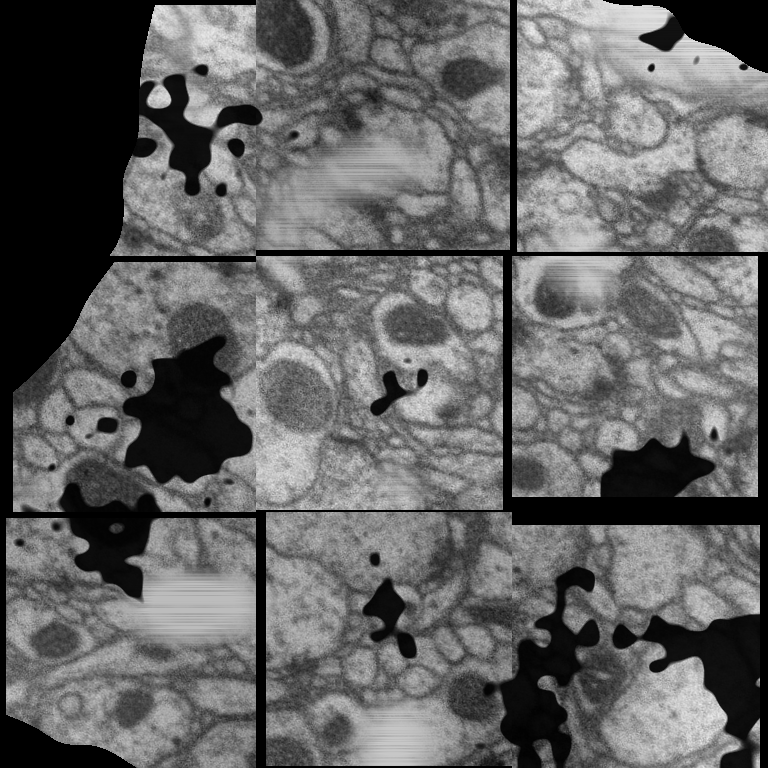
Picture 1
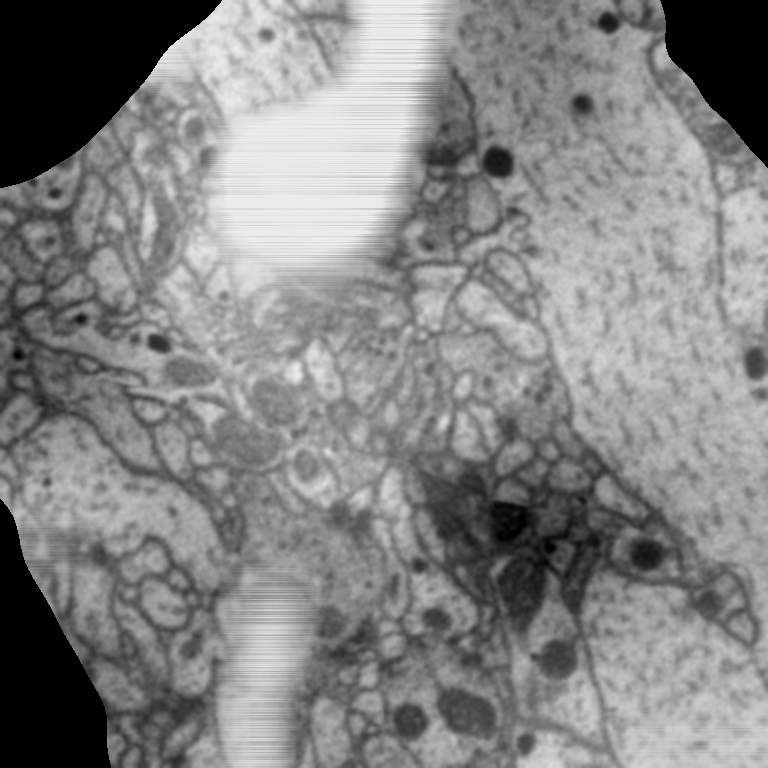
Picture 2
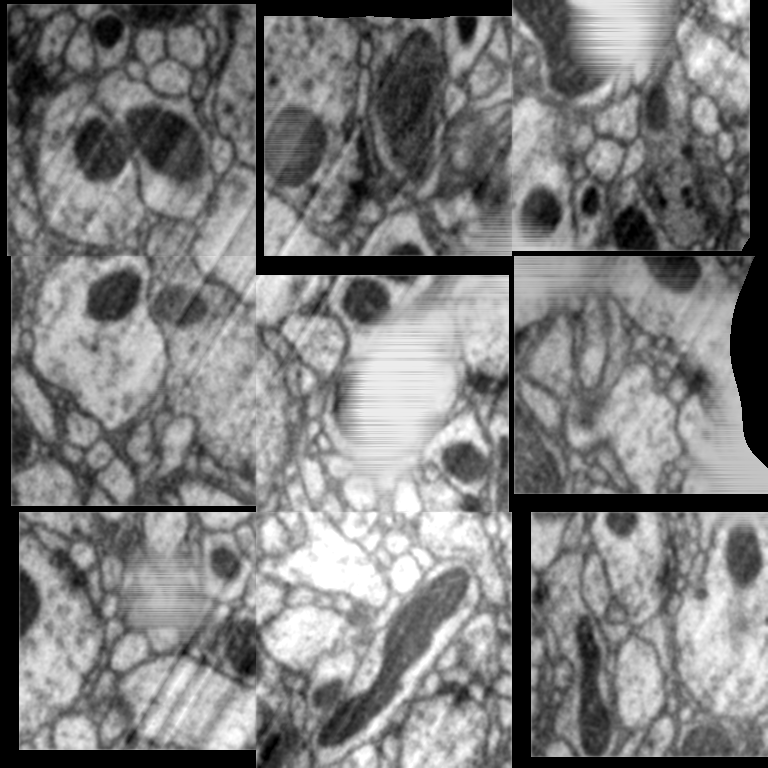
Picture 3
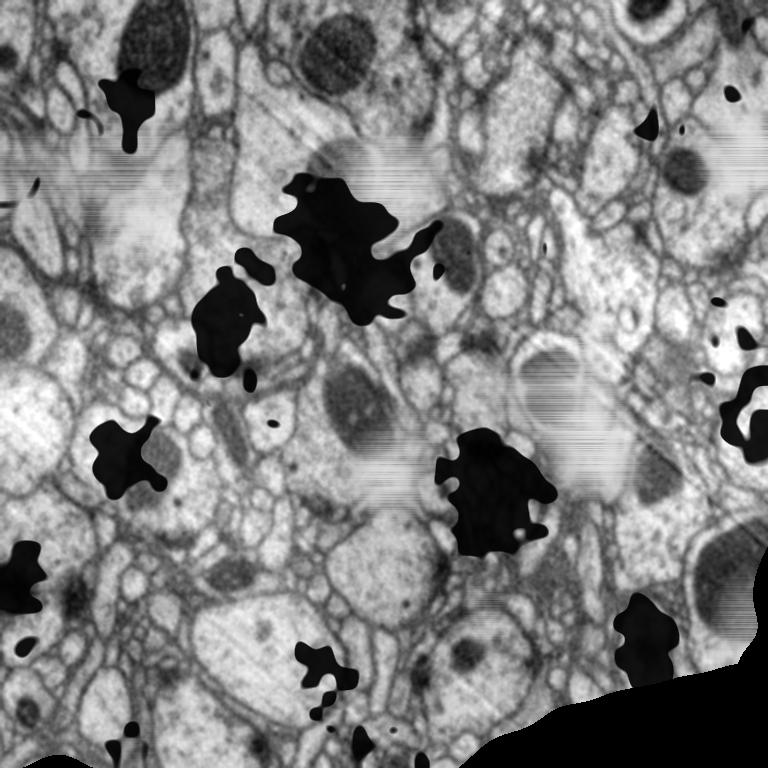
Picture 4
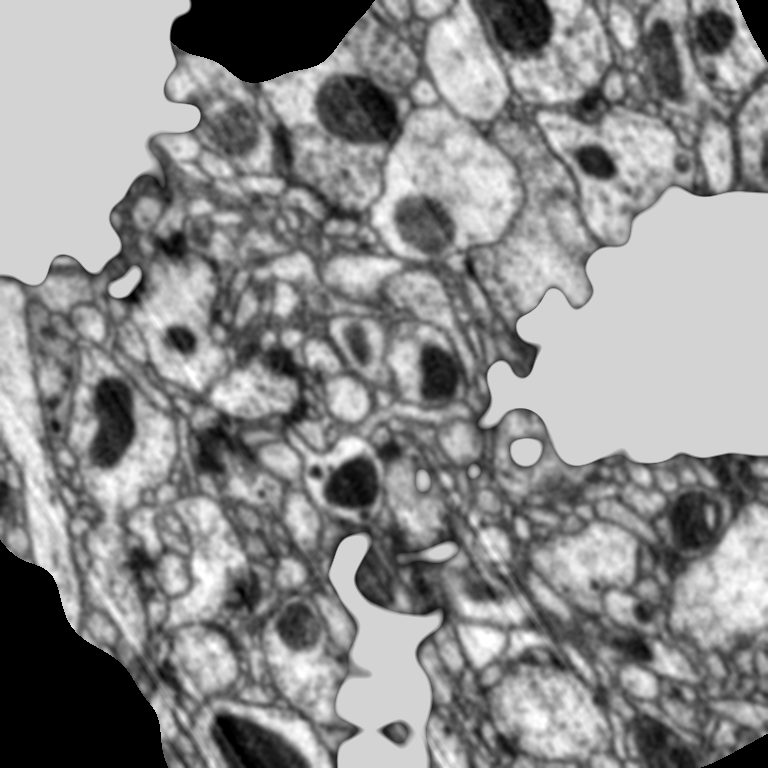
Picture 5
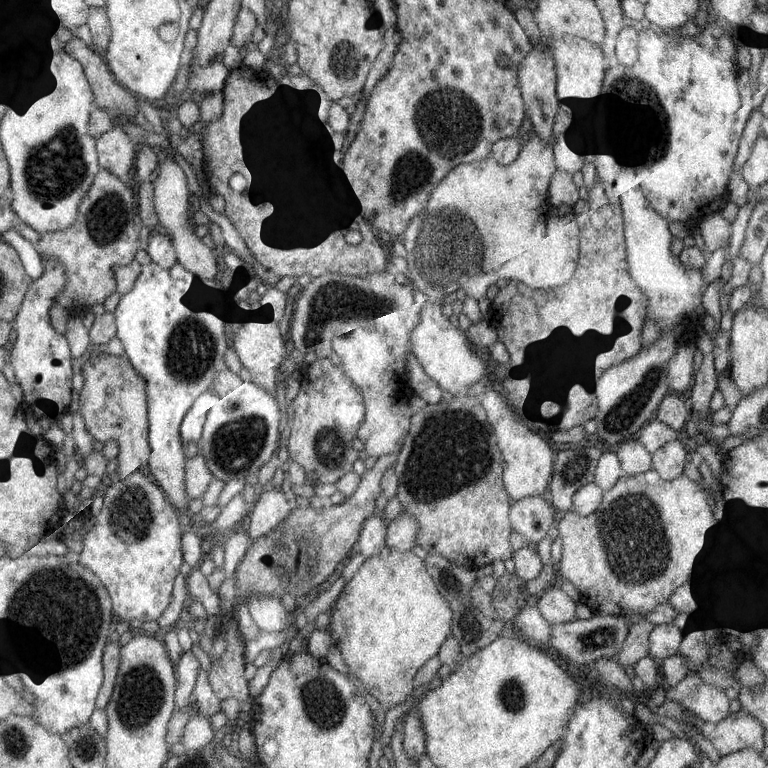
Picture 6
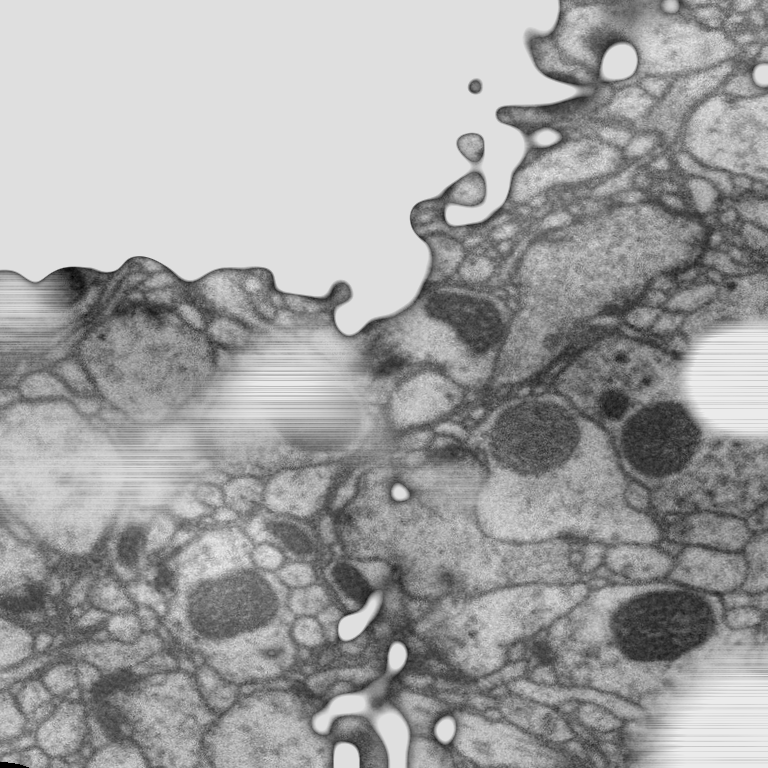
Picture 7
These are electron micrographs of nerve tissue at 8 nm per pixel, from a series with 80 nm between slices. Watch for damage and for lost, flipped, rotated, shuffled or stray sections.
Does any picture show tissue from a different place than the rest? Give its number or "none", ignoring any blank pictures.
2

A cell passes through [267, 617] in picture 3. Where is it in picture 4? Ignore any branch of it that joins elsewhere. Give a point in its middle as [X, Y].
[274, 551]

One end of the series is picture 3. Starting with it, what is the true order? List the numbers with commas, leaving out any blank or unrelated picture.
3, 5, 1, 4, 7, 6

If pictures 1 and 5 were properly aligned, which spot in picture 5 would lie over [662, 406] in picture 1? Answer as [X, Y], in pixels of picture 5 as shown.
[465, 588]

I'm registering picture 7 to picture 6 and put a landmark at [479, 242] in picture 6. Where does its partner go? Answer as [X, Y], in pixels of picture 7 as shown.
[541, 471]

